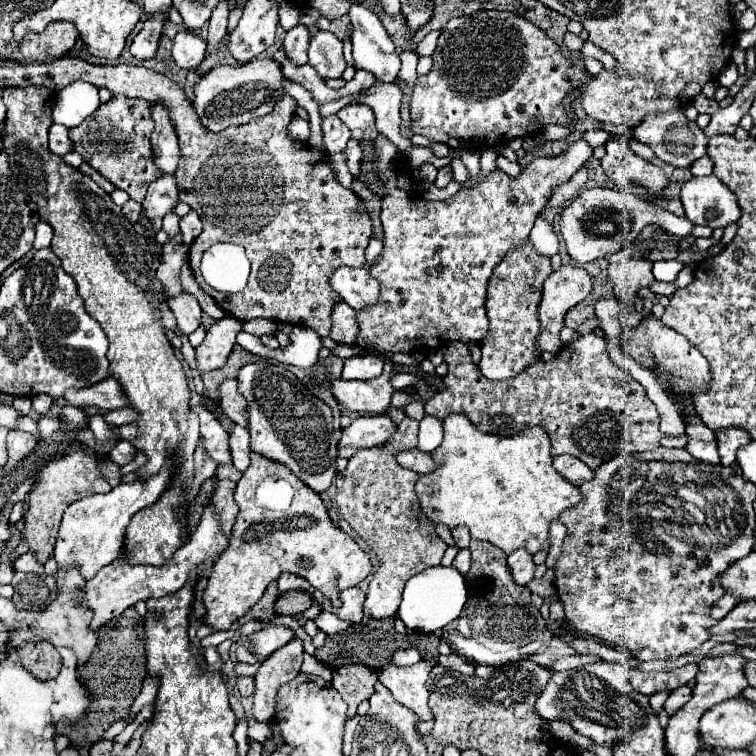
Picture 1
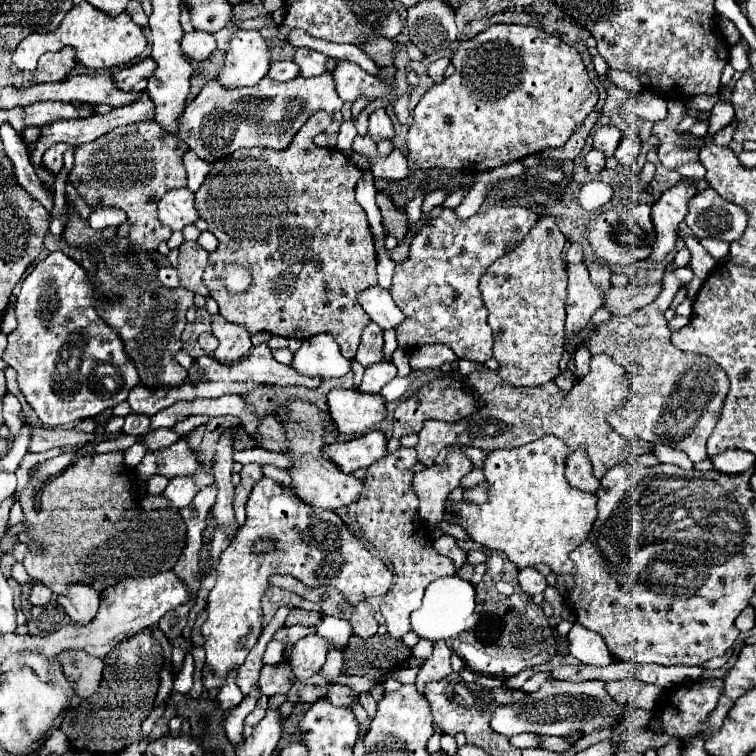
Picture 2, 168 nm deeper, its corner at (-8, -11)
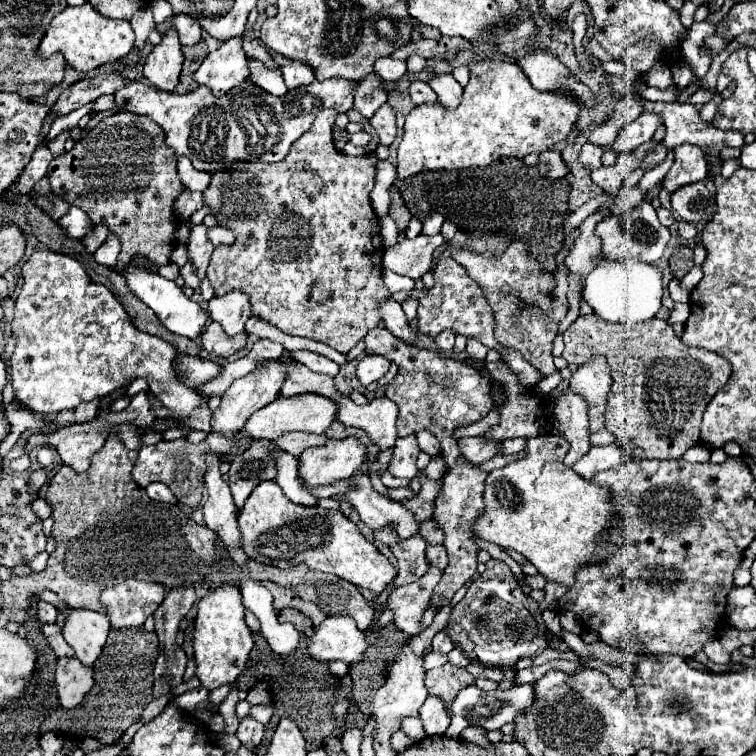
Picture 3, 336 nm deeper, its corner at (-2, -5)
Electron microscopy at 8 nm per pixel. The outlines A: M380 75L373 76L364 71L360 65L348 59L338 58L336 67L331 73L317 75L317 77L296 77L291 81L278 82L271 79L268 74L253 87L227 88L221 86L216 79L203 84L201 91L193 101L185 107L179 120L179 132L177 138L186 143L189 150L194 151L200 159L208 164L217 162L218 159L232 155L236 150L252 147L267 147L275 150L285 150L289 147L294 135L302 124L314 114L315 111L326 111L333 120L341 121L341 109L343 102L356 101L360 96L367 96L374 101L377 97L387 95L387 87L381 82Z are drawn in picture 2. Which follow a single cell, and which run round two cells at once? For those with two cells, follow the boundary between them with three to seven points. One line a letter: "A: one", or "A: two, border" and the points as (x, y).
A: two, border (331, 73), (335, 90), (343, 101)

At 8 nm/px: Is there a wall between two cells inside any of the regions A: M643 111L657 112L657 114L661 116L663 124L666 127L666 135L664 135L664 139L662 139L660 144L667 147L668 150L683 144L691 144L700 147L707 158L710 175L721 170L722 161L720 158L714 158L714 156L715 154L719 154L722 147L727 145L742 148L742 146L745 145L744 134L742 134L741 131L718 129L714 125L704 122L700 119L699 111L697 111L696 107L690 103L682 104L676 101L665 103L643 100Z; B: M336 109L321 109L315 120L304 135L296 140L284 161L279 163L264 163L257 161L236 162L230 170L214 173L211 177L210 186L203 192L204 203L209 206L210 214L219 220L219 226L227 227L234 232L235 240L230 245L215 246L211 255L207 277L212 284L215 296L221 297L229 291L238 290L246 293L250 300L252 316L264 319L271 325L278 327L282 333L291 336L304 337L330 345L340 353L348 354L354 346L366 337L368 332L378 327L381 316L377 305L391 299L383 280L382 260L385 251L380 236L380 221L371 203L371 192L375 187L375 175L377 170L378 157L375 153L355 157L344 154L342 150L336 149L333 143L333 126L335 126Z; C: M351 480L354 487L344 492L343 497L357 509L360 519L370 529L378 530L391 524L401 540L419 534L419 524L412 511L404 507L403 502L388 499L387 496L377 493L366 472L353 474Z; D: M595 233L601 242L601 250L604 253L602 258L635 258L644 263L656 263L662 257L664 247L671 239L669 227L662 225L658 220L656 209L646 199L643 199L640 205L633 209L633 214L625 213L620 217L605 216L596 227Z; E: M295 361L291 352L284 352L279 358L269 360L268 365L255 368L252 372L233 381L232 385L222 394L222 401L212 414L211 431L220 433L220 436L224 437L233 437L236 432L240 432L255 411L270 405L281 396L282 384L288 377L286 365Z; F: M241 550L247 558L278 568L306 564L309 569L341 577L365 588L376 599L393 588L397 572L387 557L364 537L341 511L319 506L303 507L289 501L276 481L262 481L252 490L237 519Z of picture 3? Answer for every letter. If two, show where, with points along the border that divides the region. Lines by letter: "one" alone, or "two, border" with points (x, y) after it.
A: one
B: one
C: one
D: one
E: one
F: one

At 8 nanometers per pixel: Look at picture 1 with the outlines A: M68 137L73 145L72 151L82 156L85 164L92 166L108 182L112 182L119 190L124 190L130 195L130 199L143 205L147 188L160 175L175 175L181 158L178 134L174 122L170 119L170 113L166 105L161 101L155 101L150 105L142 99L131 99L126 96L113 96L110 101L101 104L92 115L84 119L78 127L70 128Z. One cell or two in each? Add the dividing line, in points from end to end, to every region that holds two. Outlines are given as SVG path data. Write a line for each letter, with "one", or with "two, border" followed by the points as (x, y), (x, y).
A: two, border (150, 105), (149, 112), (154, 125), (150, 135), (150, 146), (153, 161), (161, 174)

